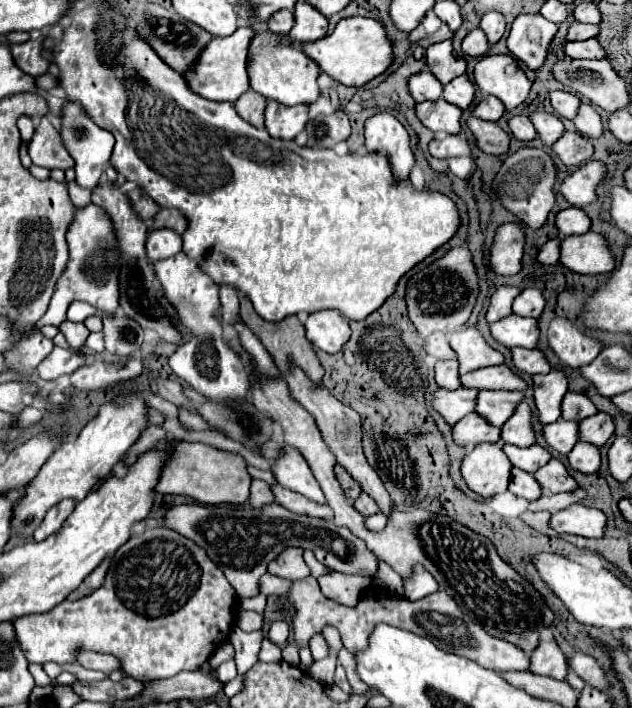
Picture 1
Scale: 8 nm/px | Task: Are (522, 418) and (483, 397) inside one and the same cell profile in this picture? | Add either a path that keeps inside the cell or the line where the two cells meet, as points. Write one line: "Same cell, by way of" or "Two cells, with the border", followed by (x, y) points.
Two cells, with the border (501, 427), (510, 419), (510, 416), (512, 416), (514, 410), (516, 410), (516, 408), (518, 407), (518, 404), (520, 404), (520, 402), (526, 401)

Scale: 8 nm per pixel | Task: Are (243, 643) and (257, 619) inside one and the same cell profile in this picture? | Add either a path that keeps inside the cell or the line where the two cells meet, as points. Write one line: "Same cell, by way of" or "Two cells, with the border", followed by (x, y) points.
Two cells, with the border (235, 625), (238, 626), (240, 630), (243, 630), (247, 633), (255, 632), (256, 630), (261, 630), (263, 628)

